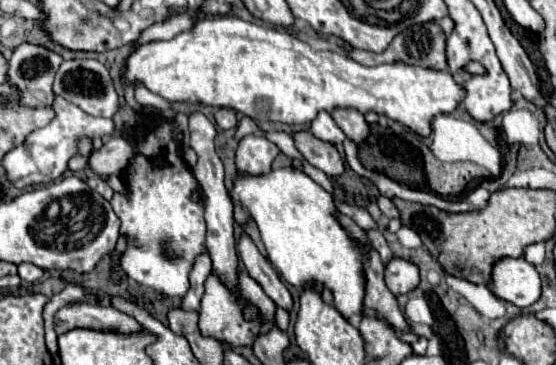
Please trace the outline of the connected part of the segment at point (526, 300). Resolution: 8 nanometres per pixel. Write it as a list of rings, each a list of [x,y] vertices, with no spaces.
[[[502,258],[492,272],[492,292],[518,308],[528,308],[540,298],[540,276],[524,258]]]

